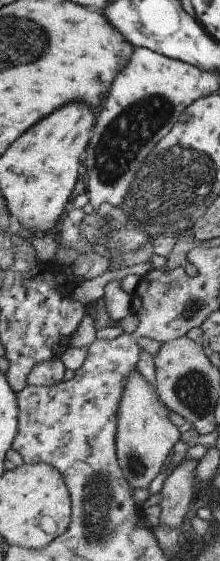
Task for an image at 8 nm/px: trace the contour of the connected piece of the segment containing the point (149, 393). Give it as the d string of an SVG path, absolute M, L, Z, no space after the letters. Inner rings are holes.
M139 368L128 378L118 406L117 457L132 488L150 488L158 474L165 469L174 446L180 441L180 428L170 420L172 410L162 400L156 384L150 384Z

